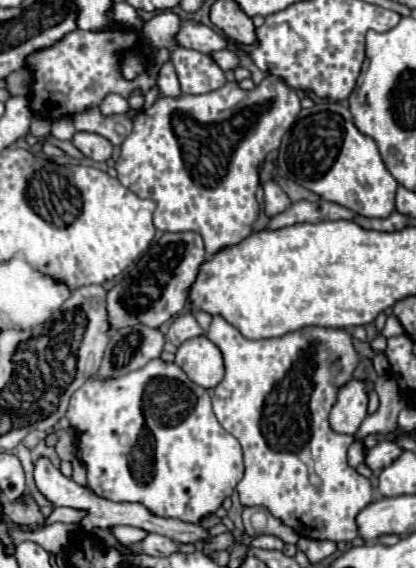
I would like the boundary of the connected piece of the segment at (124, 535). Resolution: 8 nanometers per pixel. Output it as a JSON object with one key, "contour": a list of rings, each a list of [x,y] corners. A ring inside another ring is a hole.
{"contour":[[[118,525],[118,527],[114,527],[114,529],[108,529],[120,543],[124,543],[124,545],[128,545],[128,547],[132,547],[132,545],[136,545],[136,543],[140,543],[148,533],[144,531],[144,529],[134,529],[134,527],[128,527],[128,525]]]}

